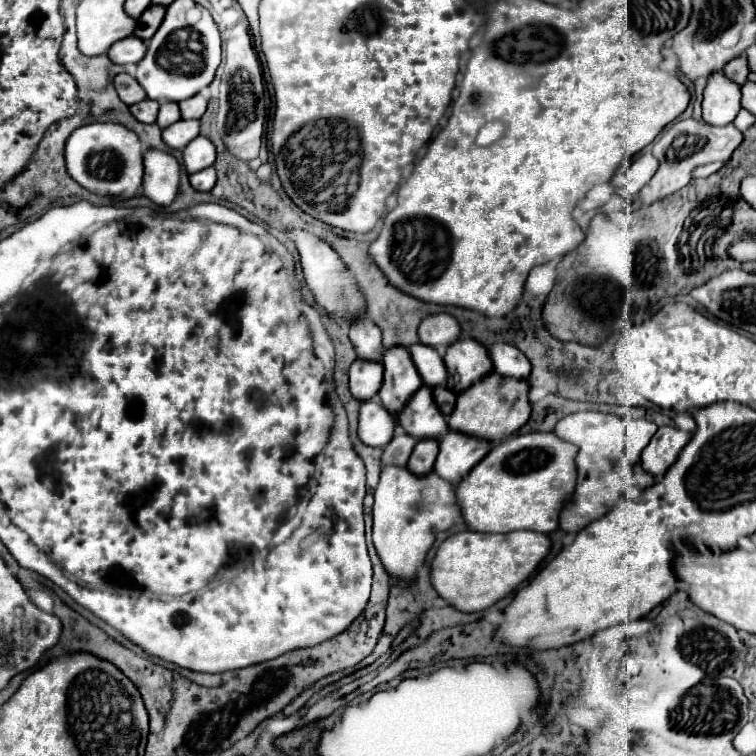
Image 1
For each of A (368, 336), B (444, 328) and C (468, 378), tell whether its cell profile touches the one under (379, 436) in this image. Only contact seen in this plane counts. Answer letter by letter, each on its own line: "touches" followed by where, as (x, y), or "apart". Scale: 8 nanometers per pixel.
A: apart
B: apart
C: apart

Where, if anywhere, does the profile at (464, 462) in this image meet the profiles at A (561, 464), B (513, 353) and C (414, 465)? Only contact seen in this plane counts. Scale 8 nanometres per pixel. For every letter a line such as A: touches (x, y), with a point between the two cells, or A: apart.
A: touches (474, 465)
B: apart
C: touches (436, 455)

